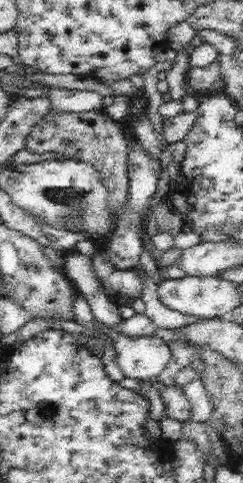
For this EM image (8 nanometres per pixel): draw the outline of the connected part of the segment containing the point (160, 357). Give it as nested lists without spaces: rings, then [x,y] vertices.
[[[152,335],[115,336],[116,361],[127,378],[150,381],[169,365],[170,347],[163,339]]]

